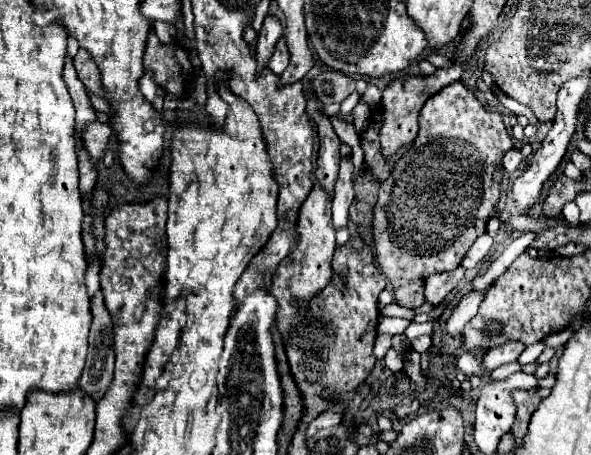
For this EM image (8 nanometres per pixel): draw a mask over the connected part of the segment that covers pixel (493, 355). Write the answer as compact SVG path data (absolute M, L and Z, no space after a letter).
M508 341L508 343L500 345L500 347L490 349L490 351L484 355L484 365L486 365L486 369L492 371L492 369L496 369L496 367L500 367L500 365L518 361L518 357L520 357L520 353L522 353L524 349L526 349L524 343L520 343L520 341Z

